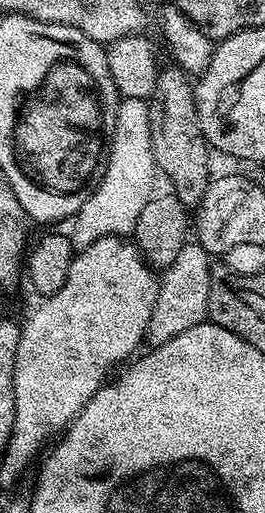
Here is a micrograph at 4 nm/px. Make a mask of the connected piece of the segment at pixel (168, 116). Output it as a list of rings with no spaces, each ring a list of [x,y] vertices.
[[[176,66],[162,67],[157,73],[157,85],[149,104],[151,122],[151,154],[158,173],[173,183],[172,191],[186,209],[196,209],[211,179],[209,173],[210,147],[199,126],[197,107],[193,101],[194,85],[190,77]]]

